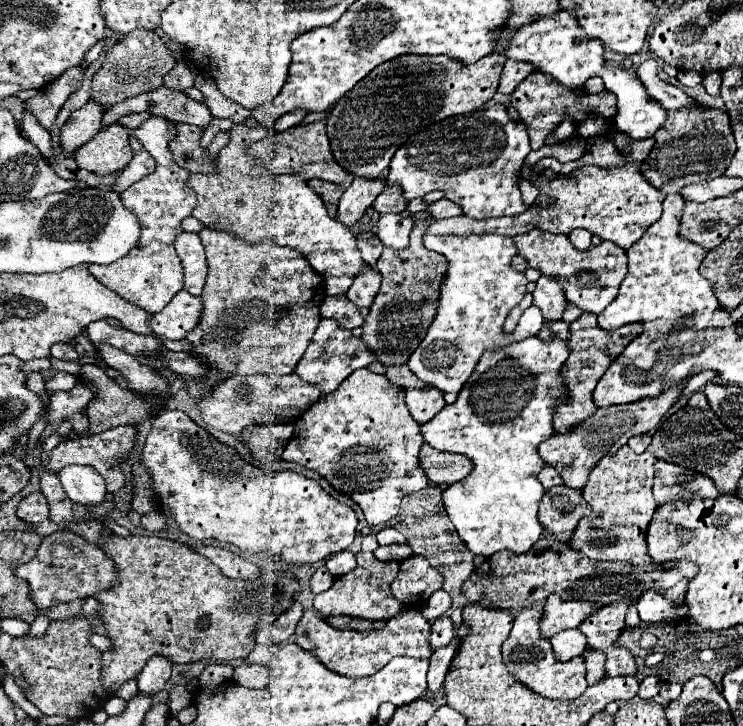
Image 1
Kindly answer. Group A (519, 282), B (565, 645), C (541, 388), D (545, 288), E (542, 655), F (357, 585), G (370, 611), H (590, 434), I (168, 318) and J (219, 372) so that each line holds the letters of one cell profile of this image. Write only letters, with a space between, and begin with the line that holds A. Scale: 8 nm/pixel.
A
B
C
D
E
F G
H
I
J

